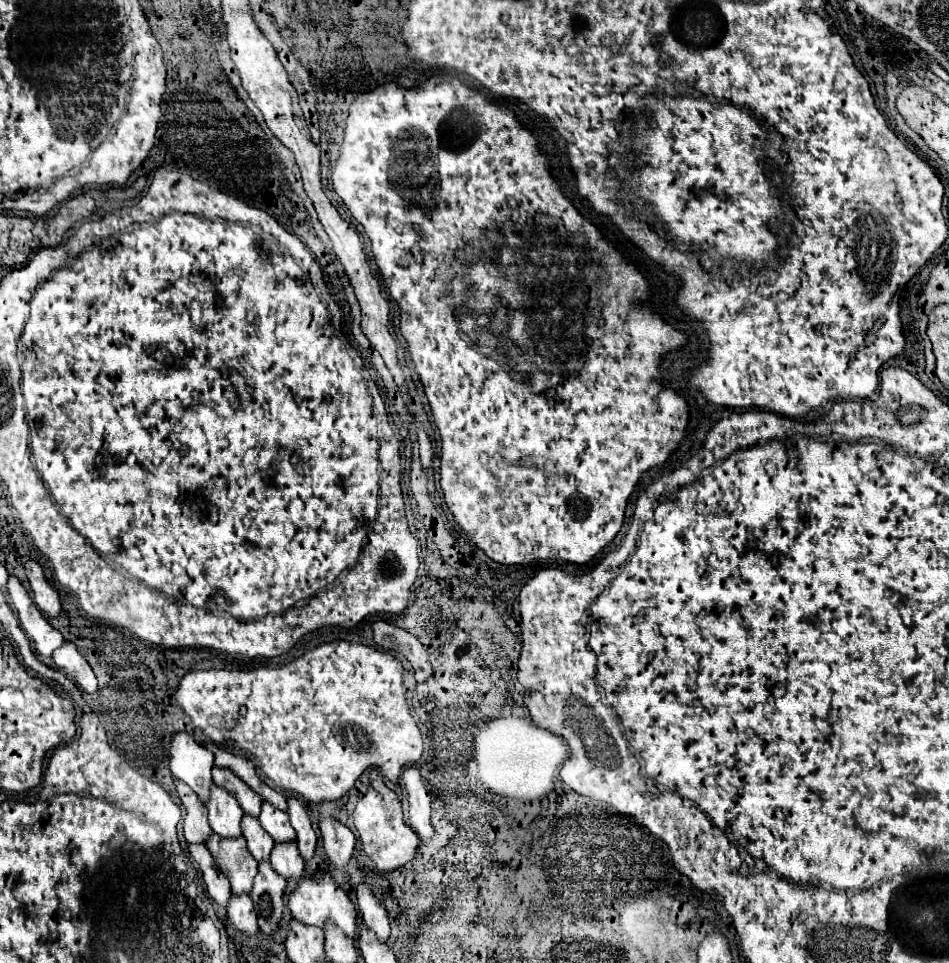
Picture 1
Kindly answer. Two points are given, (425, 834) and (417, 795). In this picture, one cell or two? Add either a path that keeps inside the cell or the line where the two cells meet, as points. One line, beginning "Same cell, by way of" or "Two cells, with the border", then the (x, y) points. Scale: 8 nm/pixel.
Same cell, by way of (420, 814)

